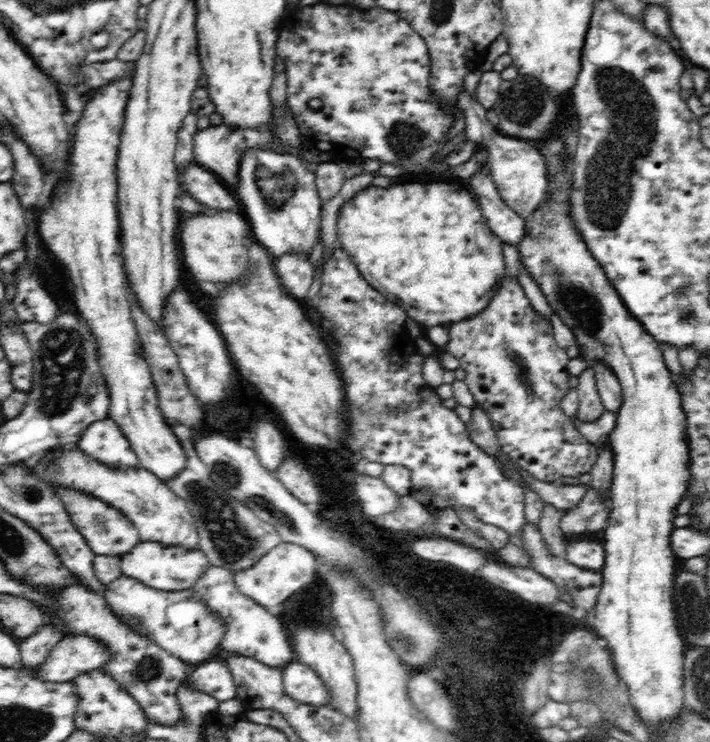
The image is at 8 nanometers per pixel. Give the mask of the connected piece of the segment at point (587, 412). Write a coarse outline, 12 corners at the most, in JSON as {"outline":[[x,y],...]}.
{"outline":[[594,369],[578,376],[578,419],[594,422],[606,411]]}

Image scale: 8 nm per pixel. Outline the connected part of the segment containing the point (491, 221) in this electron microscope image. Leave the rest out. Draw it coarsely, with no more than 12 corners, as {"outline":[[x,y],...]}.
{"outline":[[486,165],[468,190],[478,198],[490,230],[518,246],[525,219],[498,194]]}

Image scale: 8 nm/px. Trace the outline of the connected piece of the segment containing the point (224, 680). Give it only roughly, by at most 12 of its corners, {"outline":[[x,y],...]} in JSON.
{"outline":[[204,661],[187,682],[218,702],[237,698],[228,666]]}

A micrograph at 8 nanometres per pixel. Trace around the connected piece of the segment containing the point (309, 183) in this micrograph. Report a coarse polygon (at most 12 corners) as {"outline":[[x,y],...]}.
{"outline":[[248,148],[236,194],[275,259],[318,242],[315,173]]}

